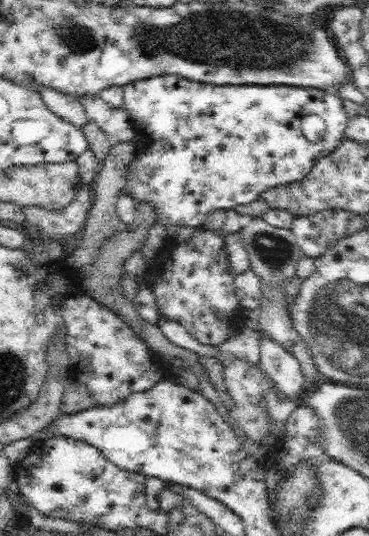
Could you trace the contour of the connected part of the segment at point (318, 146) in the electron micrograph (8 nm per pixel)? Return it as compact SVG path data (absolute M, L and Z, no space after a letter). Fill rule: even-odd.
M161 75L161 76L152 76L148 79L143 80L135 80L133 83L126 84L123 87L124 90L124 110L127 111L128 116L132 118L132 123L135 124L136 133L139 138L136 140L136 155L135 160L131 162L131 170L129 170L129 174L127 174L127 186L125 188L125 192L130 194L136 202L148 202L151 206L153 206L155 211L155 216L157 216L156 222L162 224L163 226L191 226L191 227L202 227L202 222L205 220L207 214L211 211L217 209L239 209L246 205L247 203L253 202L256 199L259 199L262 192L269 190L270 188L278 187L281 184L289 184L294 183L295 181L303 180L314 168L315 162L319 160L319 158L324 158L328 156L330 152L333 152L337 147L341 145L341 142L345 139L344 131L348 124L347 114L344 112L342 98L337 95L336 92L325 92L323 89L313 88L313 87L293 87L293 86L285 86L285 85L277 85L277 86L269 86L267 88L261 88L261 86L257 86L257 84L253 84L253 86L243 86L241 85L213 85L211 83L200 83L197 81L189 80L183 78L179 75Z

